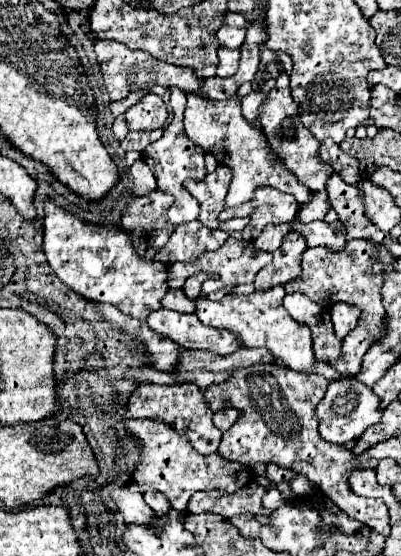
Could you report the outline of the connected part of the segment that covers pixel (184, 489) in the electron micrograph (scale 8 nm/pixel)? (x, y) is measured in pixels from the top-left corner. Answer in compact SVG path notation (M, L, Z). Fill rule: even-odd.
M148 418L126 420L124 428L130 438L136 440L140 456L136 470L132 472L132 484L136 486L134 490L158 490L170 500L176 510L184 510L190 496L198 490L222 490L226 494L234 494L252 480L252 470L246 470L246 466L226 462L224 458L218 458L218 454L196 454L196 450L186 442L186 438L178 436L176 430L170 430L170 426L166 426L164 422L154 422Z

